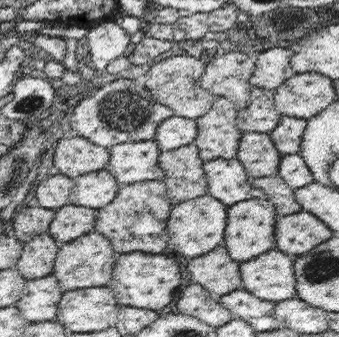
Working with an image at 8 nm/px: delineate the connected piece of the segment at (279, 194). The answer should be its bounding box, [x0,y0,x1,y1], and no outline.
[255,173,302,217]

